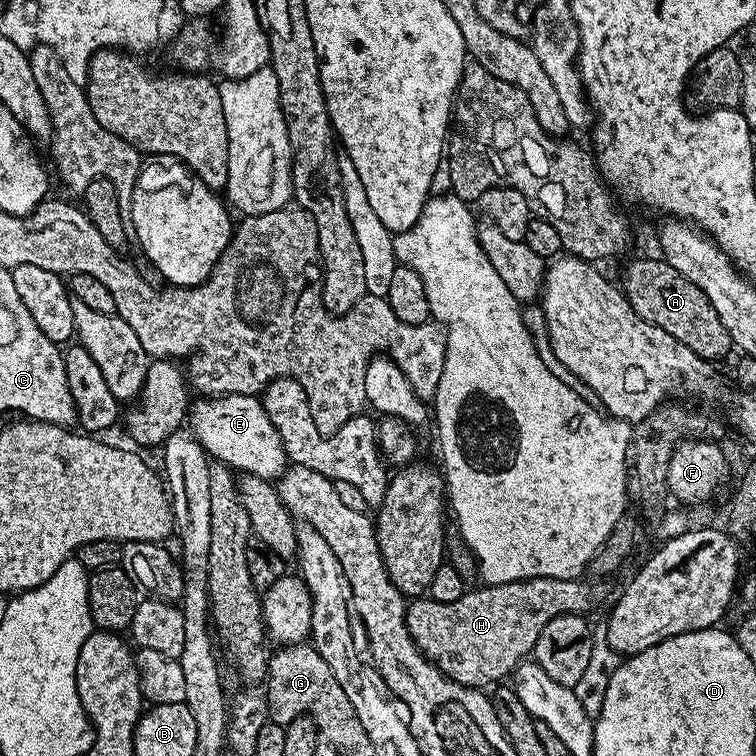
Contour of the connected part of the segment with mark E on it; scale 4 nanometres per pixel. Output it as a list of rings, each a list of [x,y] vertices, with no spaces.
[[[232,392],[229,396],[200,398],[190,408],[190,429],[213,461],[227,464],[239,473],[275,481],[286,467],[284,443],[259,395]]]

